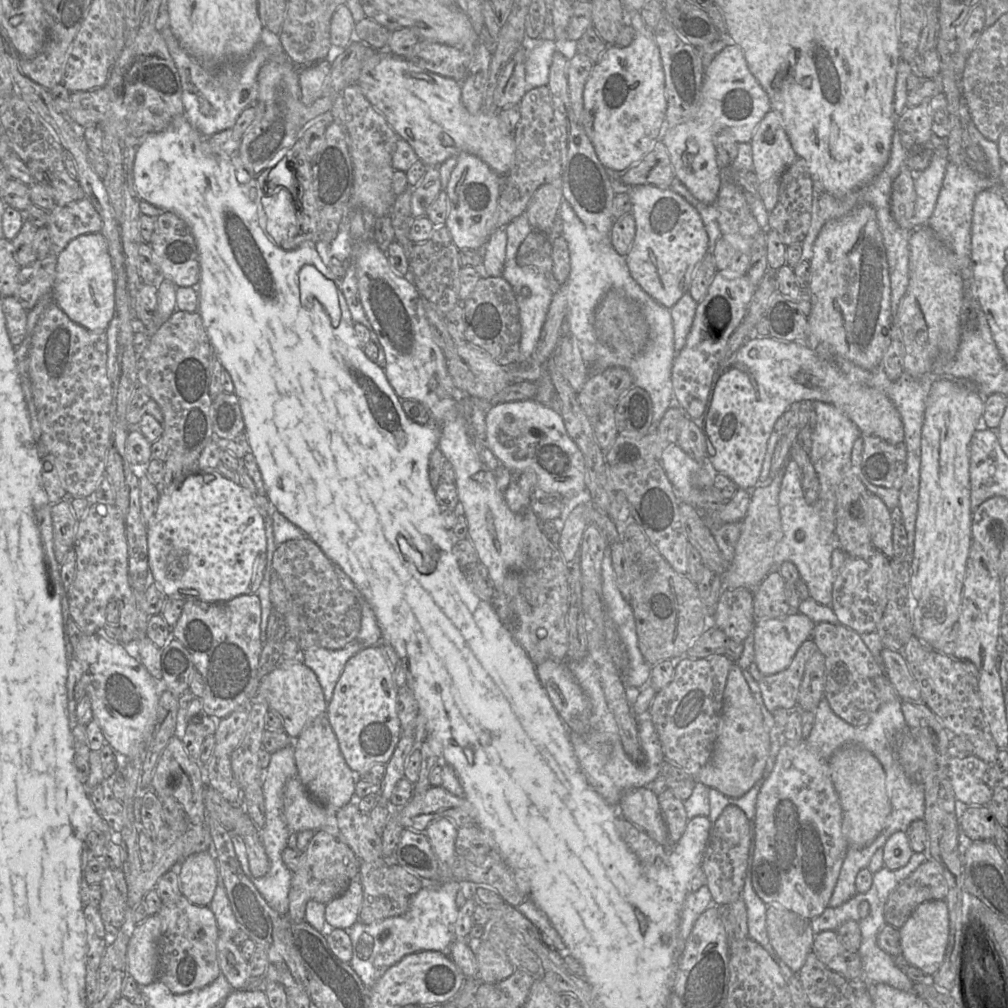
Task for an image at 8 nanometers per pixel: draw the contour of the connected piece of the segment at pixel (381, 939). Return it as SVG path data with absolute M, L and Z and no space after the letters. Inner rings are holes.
M456 880L444 883L426 882L420 891L410 896L409 908L403 915L385 918L368 925L357 921L346 929L351 939L353 954L349 964L367 988L371 988L389 967L405 955L423 950L442 951L453 943L459 909L456 896L461 888L463 885ZM363 933L373 937L373 949L367 959L362 959L358 952L358 943L360 938L362 941ZM380 953L385 953L384 965L376 967L374 960Z

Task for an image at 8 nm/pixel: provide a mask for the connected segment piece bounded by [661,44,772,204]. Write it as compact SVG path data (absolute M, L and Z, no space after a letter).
M736 44L725 47L705 68L696 115L668 128L661 137L669 153L676 180L700 202L715 203L721 185L715 137L721 131L729 131L737 143L751 142L758 125L771 109L770 98L750 71L742 49Z

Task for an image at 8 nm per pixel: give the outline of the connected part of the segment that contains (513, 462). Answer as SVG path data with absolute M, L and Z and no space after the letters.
M533 398L490 404L485 423L486 446L514 474L534 471L539 492L573 498L586 490L583 454L568 435L560 413Z

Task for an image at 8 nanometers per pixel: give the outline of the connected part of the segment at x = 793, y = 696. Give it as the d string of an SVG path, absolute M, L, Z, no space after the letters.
M810 638L797 650L790 665L783 671L764 675L758 682L765 707L773 712L778 708L794 710L797 707L799 688L810 656L819 650Z

